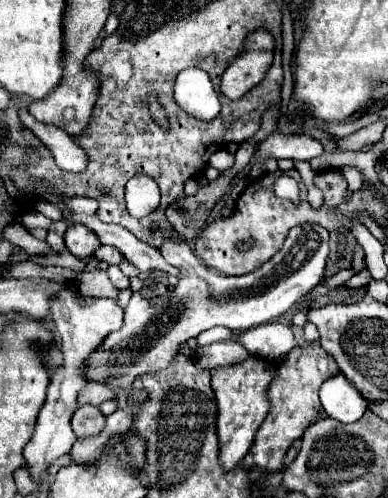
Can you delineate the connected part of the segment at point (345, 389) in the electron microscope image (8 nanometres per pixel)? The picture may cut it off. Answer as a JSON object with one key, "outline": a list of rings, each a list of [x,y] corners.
{"outline":[[[340,373],[321,385],[319,397],[326,415],[340,423],[358,421],[368,407],[368,401]]]}

